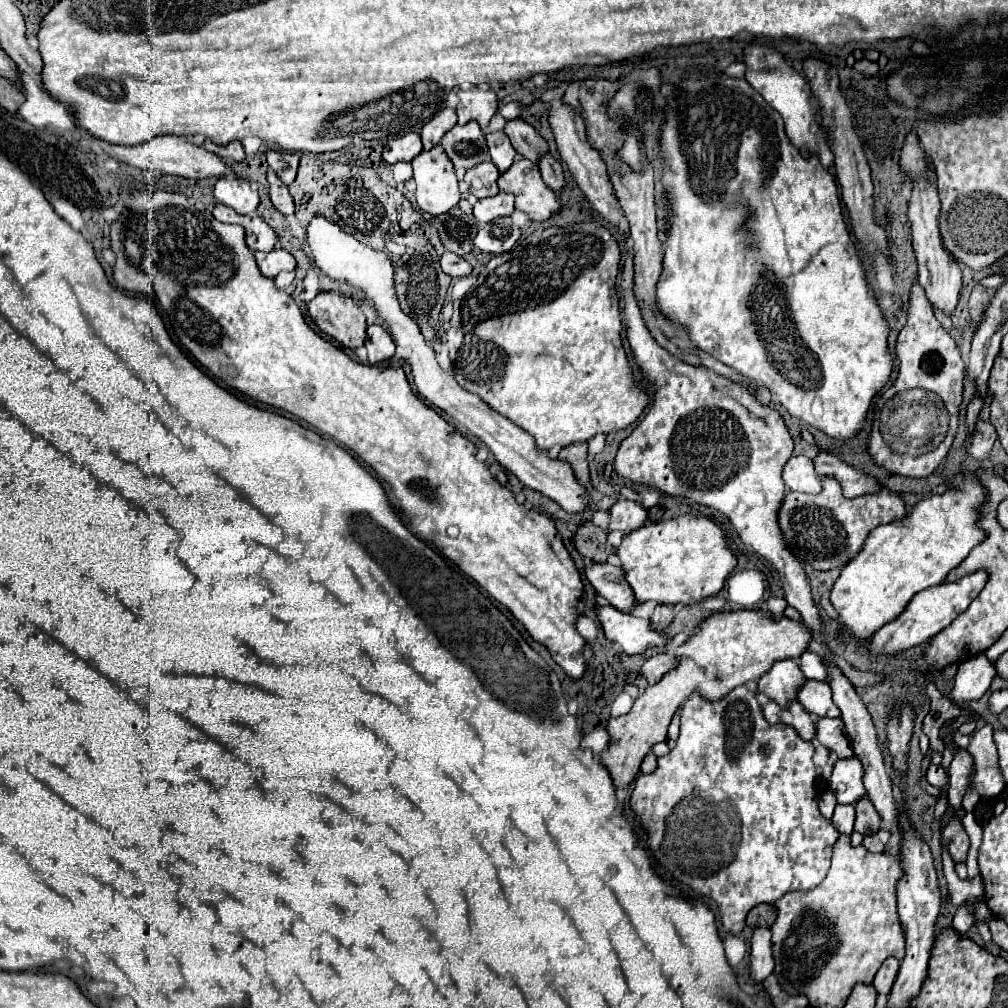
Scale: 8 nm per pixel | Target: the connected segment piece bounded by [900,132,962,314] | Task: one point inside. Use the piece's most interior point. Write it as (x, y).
(939, 274)

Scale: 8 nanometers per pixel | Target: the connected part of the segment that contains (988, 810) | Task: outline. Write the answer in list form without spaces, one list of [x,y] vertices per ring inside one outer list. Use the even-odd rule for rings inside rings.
[[[980,798],[980,802],[972,810],[976,816],[976,822],[980,826],[986,826],[990,822],[990,818],[994,816],[994,804],[996,804],[996,798]]]

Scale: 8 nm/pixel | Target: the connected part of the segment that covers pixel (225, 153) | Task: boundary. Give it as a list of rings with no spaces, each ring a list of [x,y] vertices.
[[[206,140],[206,142],[204,142],[204,148],[206,148],[208,152],[218,154],[218,156],[220,156],[222,160],[226,160],[226,162],[242,162],[242,160],[244,160],[244,148],[242,148],[240,142],[230,142],[230,144],[226,144],[226,146],[218,146],[218,144]]]

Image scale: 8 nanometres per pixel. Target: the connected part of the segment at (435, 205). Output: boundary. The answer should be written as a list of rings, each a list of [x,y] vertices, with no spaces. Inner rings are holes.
[[[436,144],[428,152],[420,152],[412,160],[414,180],[416,180],[416,202],[422,212],[432,216],[446,214],[460,200],[458,180],[448,160],[448,154],[440,144]]]

